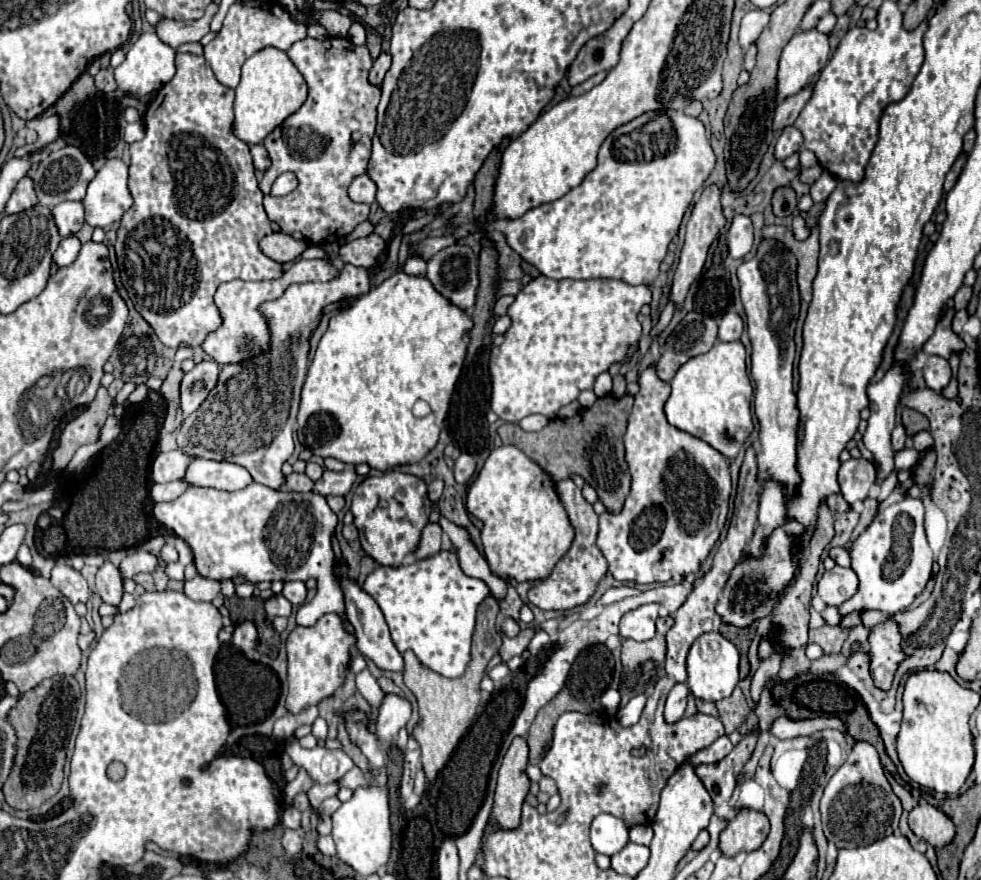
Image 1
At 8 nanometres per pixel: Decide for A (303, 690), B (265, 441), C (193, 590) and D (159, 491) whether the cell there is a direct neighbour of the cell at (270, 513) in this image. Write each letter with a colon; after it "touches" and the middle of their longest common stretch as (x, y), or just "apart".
A: touches (320, 617)
B: touches (269, 486)
C: touches (208, 577)
D: touches (172, 500)

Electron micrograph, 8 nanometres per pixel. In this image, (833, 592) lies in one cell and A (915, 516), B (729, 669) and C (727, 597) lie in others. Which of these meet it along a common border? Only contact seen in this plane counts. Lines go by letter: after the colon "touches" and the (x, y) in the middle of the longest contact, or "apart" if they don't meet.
A: touches (857, 588)
B: apart
C: apart

